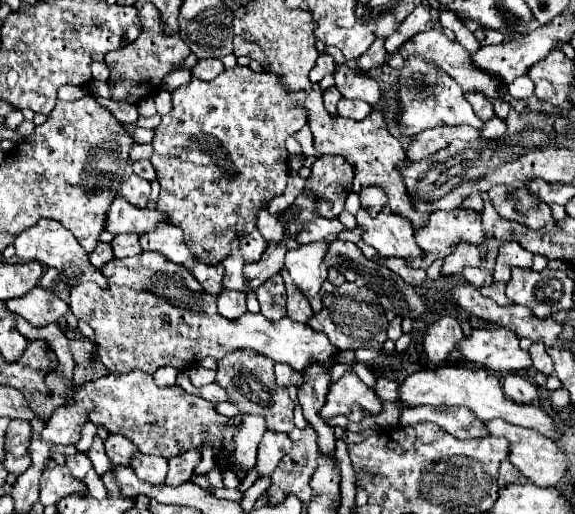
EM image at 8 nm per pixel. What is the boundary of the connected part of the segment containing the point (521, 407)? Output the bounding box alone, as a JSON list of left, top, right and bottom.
[399,366,559,440]

